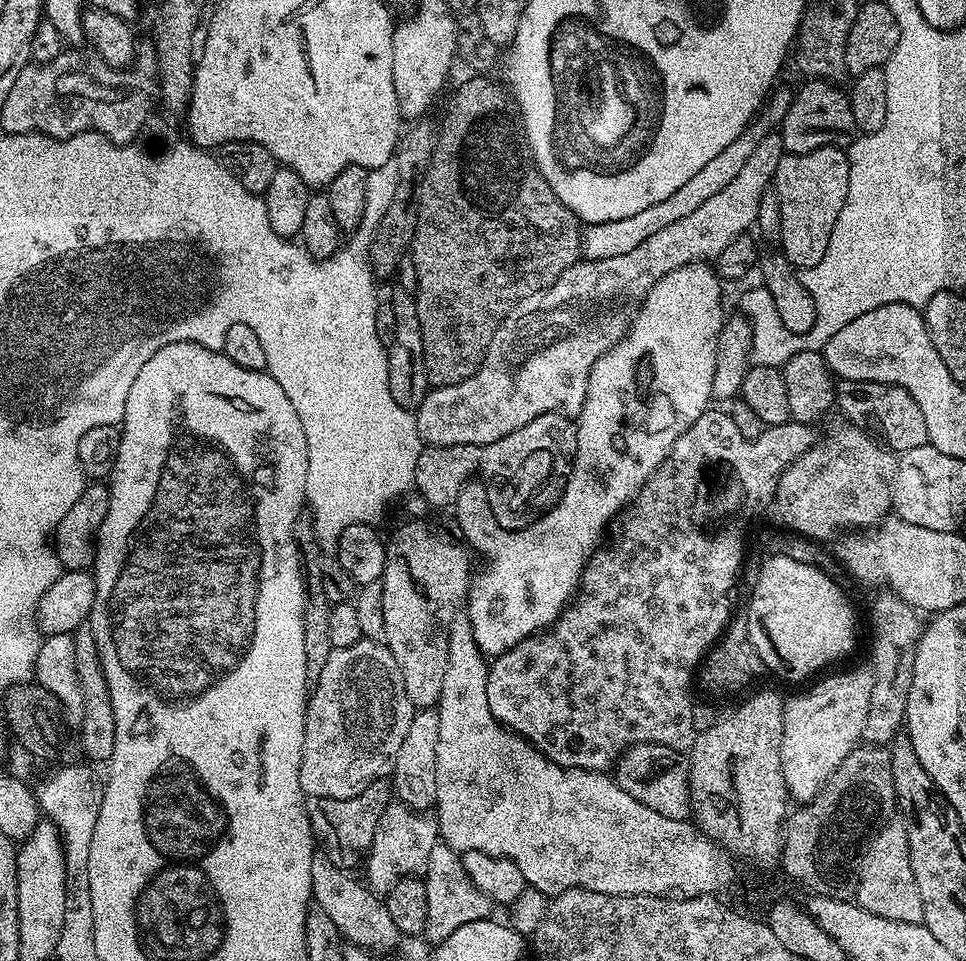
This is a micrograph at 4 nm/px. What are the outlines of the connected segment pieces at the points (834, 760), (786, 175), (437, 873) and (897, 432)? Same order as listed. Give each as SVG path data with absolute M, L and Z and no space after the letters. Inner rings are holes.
M864 667L827 676L820 678L825 680L817 679L817 684L806 689L801 696L784 700L780 757L788 795L796 802L815 798L828 783L830 774L838 770L842 758L857 748L864 735L866 710L870 710L871 671Z
M819 148L810 150L810 154L789 152L778 162L774 181L774 191L782 206L778 248L796 270L822 262L822 254L826 254L826 246L830 246L830 233L834 230L834 222L838 222L849 186L850 166L844 148Z
M437 842L434 850L430 850L428 871L422 879L426 886L426 926L423 935L428 936L429 945L441 944L450 938L450 934L454 934L454 930L466 926L466 922L487 920L493 915L492 899L468 881L461 853L455 852L449 844Z
M840 380L836 385L835 407L838 412L840 408L841 414L844 415L841 417L845 421L860 422L860 419L864 419L863 423L897 454L909 452L918 446L929 443L922 410L919 409L918 403L914 402L914 398L907 390L898 385Z

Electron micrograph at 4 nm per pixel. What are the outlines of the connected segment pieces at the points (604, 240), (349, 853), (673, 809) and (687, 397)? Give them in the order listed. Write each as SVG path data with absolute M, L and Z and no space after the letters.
M777 87L769 95L758 118L753 119L742 135L734 138L734 142L730 142L730 146L726 146L726 150L722 150L722 154L717 154L710 162L706 162L706 166L702 166L702 170L698 170L698 174L694 174L694 178L690 178L679 190L670 194L670 198L666 198L666 202L654 202L654 206L649 206L639 214L630 214L630 218L618 218L610 222L587 225L582 232L583 259L601 260L602 258L614 258L618 254L627 254L630 250L642 246L642 242L646 242L646 238L658 234L658 230L663 230L665 226L671 226L681 218L686 218L686 214L694 214L694 210L698 210L698 206L702 206L702 202L708 201L711 196L724 189L739 174L742 166L746 166L750 154L754 154L754 146L758 146L758 142L762 142L764 136L767 136L784 121L786 110L790 110L790 102L794 95L793 89L791 87L789 89L779 88Z
M387 779L376 780L362 794L354 798L341 800L316 800L310 812L312 835L319 851L332 862L336 868L355 869L355 864L365 859L368 847L372 844L374 830L378 830L378 818L382 818L382 810L393 799L394 788Z
M633 744L620 753L614 764L614 779L630 798L638 798L642 806L658 810L671 820L688 820L693 815L692 795L688 785L688 761L670 746Z
M711 263L678 266L678 270L654 282L640 311L632 318L627 336L602 358L598 358L598 362L594 362L586 402L576 424L576 454L568 481L564 483L568 496L564 496L564 504L560 504L560 508L556 508L548 520L540 520L540 524L536 524L536 528L528 528L528 532L490 536L488 530L470 514L470 494L458 494L454 511L456 524L464 535L463 543L484 559L480 580L473 579L468 590L466 608L472 613L467 613L466 619L474 630L474 642L485 657L495 658L509 652L518 646L518 642L543 633L559 618L580 587L580 576L588 559L601 543L599 540L604 536L604 527L631 505L674 446L676 437L694 426L702 413L709 411L708 400L714 386L716 343L726 319L720 287L722 281Z

